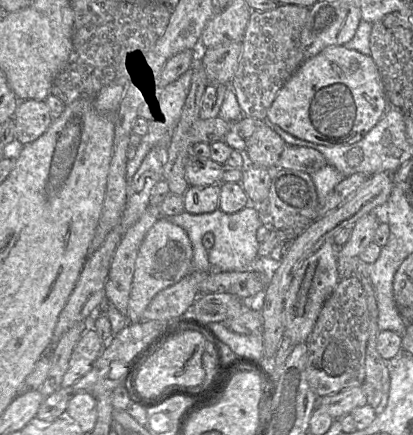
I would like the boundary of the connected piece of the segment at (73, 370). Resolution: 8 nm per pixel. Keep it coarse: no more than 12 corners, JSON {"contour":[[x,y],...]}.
{"contour":[[88,327],[73,350],[61,387],[88,373],[105,345]]}

